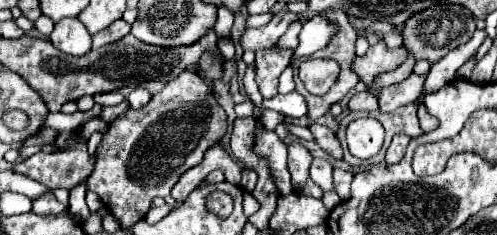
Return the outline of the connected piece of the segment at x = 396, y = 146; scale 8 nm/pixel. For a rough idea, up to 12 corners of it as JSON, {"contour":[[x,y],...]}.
{"contour":[[395,135],[385,161],[399,163],[409,145],[407,135]]}

